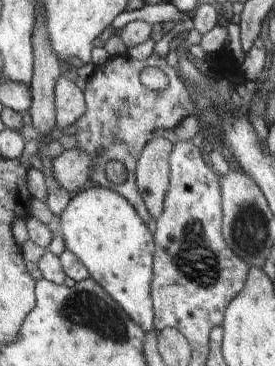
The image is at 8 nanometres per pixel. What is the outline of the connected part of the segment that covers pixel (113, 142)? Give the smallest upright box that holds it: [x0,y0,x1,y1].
[73,53,199,224]

